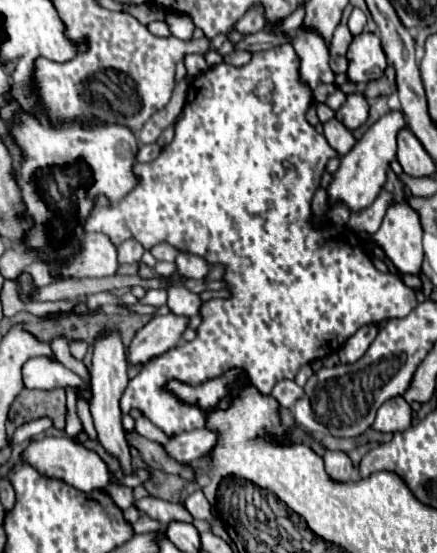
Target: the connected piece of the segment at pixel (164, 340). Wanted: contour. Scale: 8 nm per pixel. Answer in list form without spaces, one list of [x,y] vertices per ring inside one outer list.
[[[173,313],[169,315],[157,315],[153,317],[145,327],[141,327],[129,349],[127,349],[127,361],[129,365],[141,365],[149,359],[165,353],[167,349],[179,345],[181,333],[187,327],[187,317],[177,317]]]

